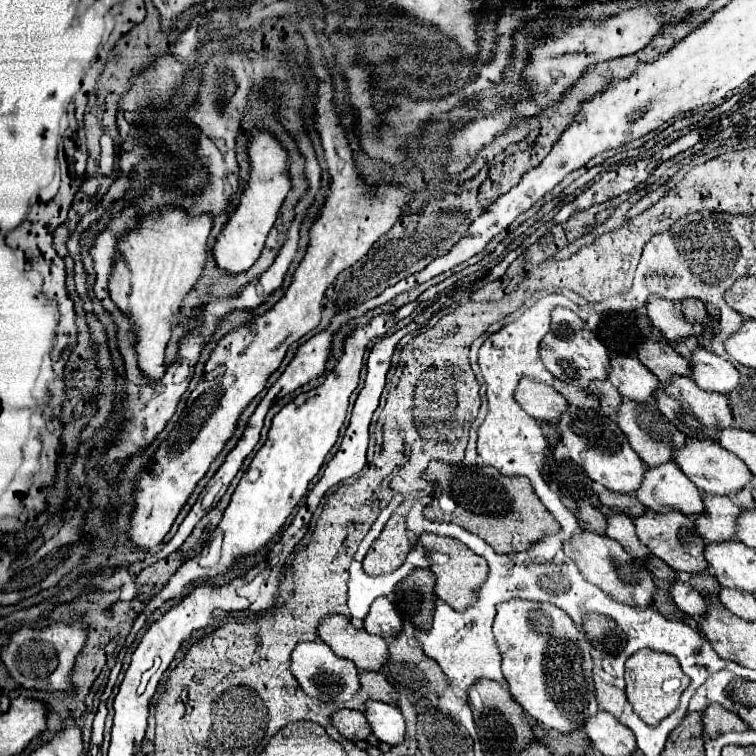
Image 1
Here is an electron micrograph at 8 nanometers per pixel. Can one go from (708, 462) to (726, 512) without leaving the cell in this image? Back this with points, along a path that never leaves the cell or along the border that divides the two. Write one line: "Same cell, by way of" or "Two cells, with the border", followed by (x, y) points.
Two cells, with the border (702, 492), (713, 495), (729, 496)

